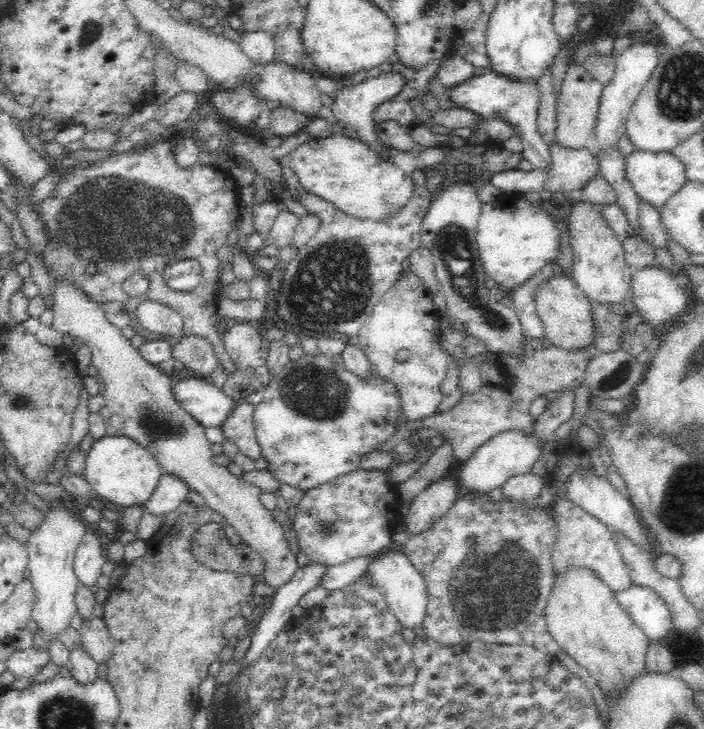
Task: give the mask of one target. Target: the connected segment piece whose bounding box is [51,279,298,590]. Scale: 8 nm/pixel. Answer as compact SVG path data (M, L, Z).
M66 279L56 281L53 299L54 317L51 327L63 335L70 334L73 338L82 338L83 344L92 351L93 366L102 385L101 392L105 398L105 405L99 414L105 420L106 434L112 437L128 436L134 443L140 444L152 456L155 456L162 475L176 476L188 486L189 491L195 491L202 495L206 499L206 505L212 511L218 512L233 529L236 529L243 542L248 543L256 552L260 553L262 558L265 558L264 578L266 585L277 590L289 582L298 570L293 539L288 534L284 534L280 523L277 523L271 512L260 503L261 488L240 480L225 468L215 467L212 461L211 443L204 433L205 428L200 426L200 423L196 423L196 420L180 407L180 403L172 398L170 373L161 371L157 365L146 362L138 353L138 349L133 348L130 341L122 335L121 330L108 322L103 307L88 299L80 289L76 289Z

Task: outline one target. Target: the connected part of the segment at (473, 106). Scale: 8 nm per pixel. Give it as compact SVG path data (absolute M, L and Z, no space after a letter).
M487 70L485 74L474 75L466 82L452 87L444 88L452 107L466 108L482 118L497 119L506 123L513 131L512 136L520 138L523 158L530 162L534 169L546 170L551 167L551 152L537 127L539 93L536 81L516 81Z

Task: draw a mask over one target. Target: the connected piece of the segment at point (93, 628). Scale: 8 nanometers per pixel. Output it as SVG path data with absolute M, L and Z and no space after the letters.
M94 616L89 621L84 621L79 633L82 648L96 661L97 665L106 664L107 666L107 662L113 655L114 643L103 619Z

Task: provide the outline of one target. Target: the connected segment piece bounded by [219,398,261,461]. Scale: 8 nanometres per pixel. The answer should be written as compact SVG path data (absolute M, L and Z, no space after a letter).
M234 398L234 408L219 426L225 439L236 445L238 453L249 456L252 461L261 458L253 423L254 407L246 399Z

